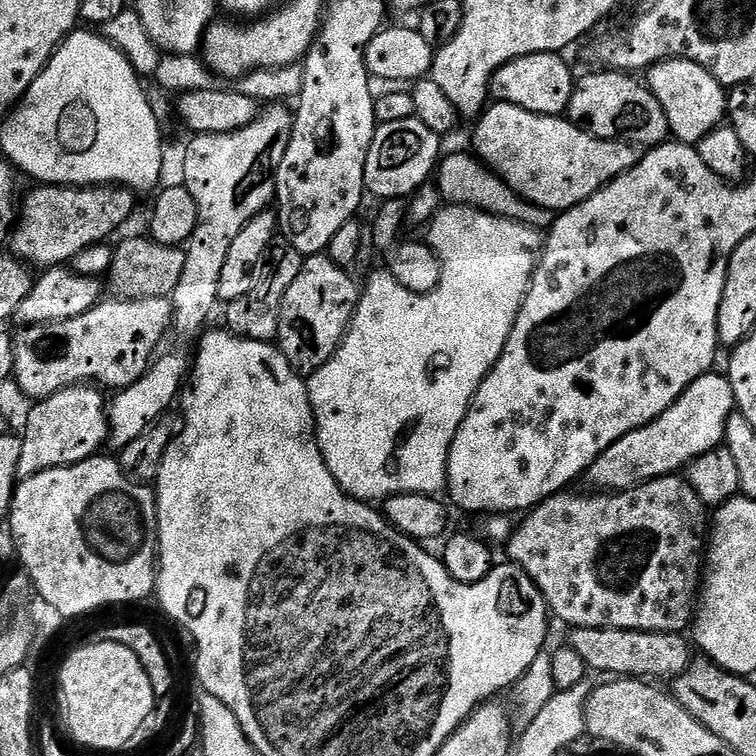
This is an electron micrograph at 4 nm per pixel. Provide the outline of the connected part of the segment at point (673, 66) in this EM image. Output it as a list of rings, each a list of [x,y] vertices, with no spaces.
[[[664,60],[660,64],[654,64],[647,69],[646,86],[658,98],[662,110],[668,119],[668,131],[681,144],[699,145],[702,138],[706,138],[715,130],[725,123],[728,114],[728,92],[725,85],[719,84],[713,76],[698,62],[689,60]]]

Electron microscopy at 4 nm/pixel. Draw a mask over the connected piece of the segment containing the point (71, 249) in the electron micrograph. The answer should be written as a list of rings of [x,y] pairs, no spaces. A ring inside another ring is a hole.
[[[36,186],[25,200],[23,197],[22,211],[18,216],[20,236],[11,237],[11,255],[33,269],[36,267],[36,270],[67,265],[75,256],[82,254],[82,250],[105,243],[109,239],[107,236],[114,235],[131,218],[136,200],[137,193],[119,186]]]

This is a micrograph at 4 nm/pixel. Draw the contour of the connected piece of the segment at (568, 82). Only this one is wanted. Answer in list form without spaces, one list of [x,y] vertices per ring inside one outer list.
[[[535,52],[510,61],[492,75],[488,87],[491,99],[501,104],[522,106],[522,110],[530,110],[534,114],[564,116],[570,106],[574,87],[572,68],[564,58],[555,52]]]

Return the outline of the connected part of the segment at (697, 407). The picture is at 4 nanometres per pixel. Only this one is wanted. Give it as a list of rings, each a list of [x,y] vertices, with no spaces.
[[[719,371],[708,372],[702,378],[698,378],[689,386],[654,422],[618,438],[618,442],[610,445],[605,452],[601,452],[599,458],[593,462],[586,473],[586,480],[593,484],[593,489],[599,490],[604,494],[613,492],[629,492],[632,488],[637,488],[640,484],[645,484],[647,480],[657,480],[663,476],[670,476],[687,469],[688,463],[710,450],[721,447],[724,443],[726,426],[728,419],[737,411],[734,390],[730,386],[727,375],[718,374]]]

